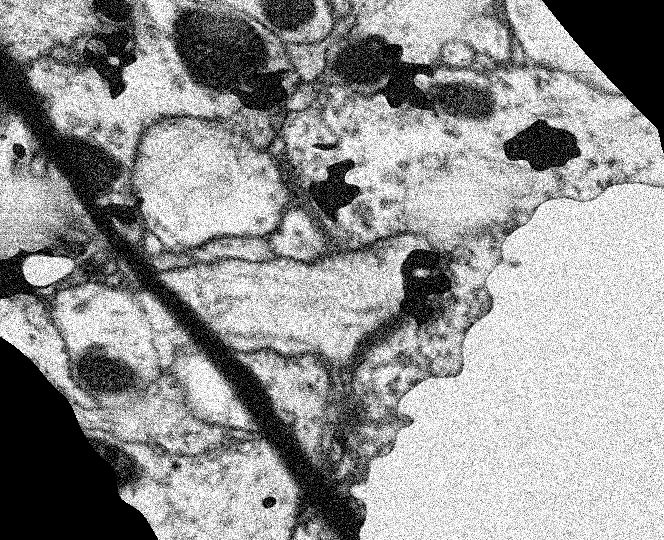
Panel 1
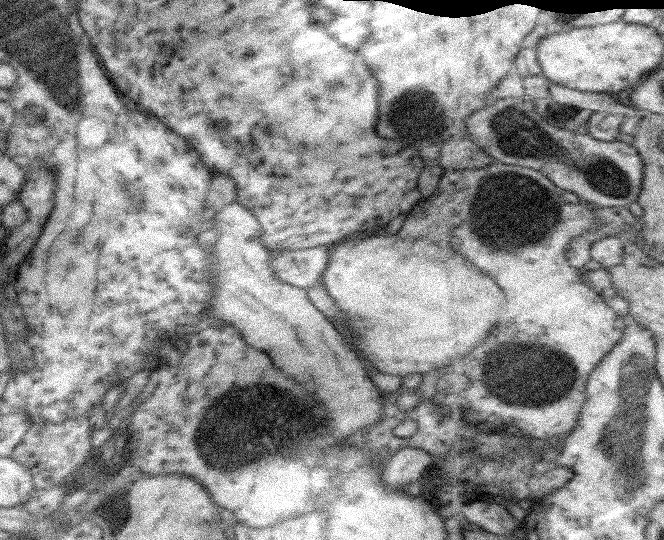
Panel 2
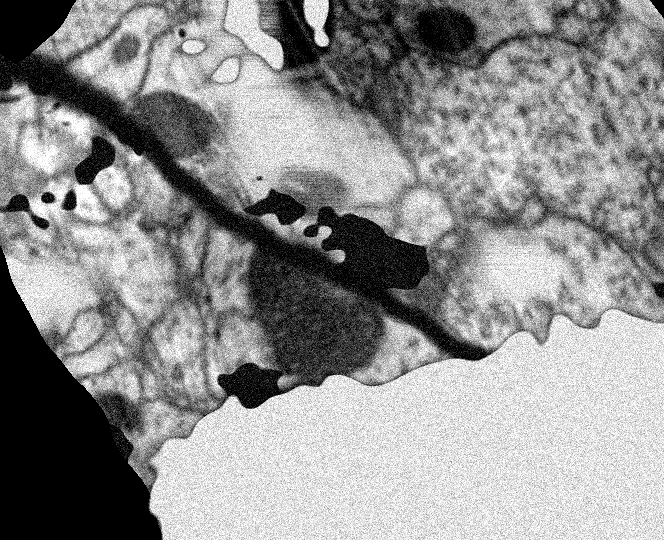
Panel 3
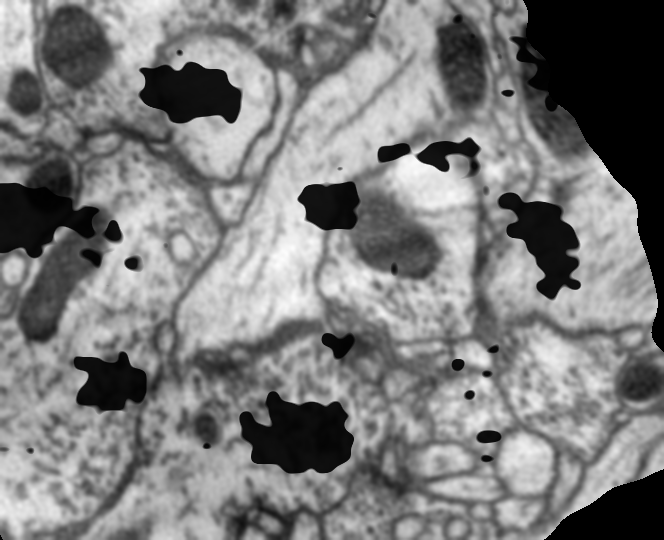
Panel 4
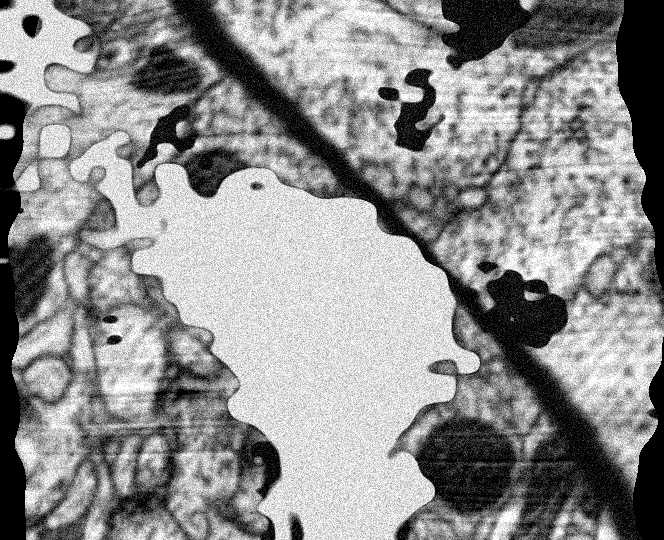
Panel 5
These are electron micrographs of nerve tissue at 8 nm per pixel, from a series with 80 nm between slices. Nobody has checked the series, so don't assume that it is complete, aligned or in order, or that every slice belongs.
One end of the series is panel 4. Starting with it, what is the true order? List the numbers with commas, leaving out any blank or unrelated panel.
4, 1, 2, 5, 3

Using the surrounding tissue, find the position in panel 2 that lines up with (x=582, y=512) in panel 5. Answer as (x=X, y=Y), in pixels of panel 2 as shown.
(x=569, y=121)

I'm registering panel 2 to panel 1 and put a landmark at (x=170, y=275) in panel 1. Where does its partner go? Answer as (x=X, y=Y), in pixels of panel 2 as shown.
(x=370, y=385)

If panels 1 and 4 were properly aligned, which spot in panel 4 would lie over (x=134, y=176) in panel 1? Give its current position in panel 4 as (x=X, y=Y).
(x=233, y=39)

